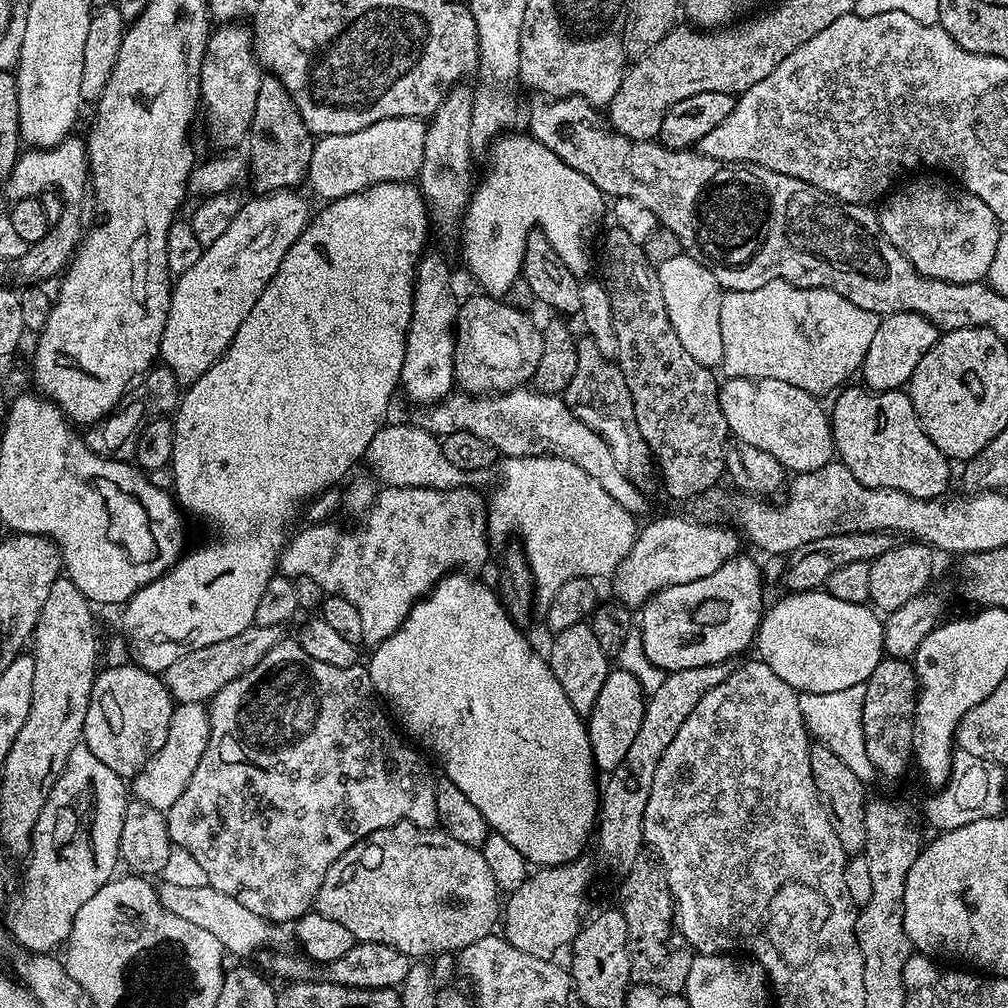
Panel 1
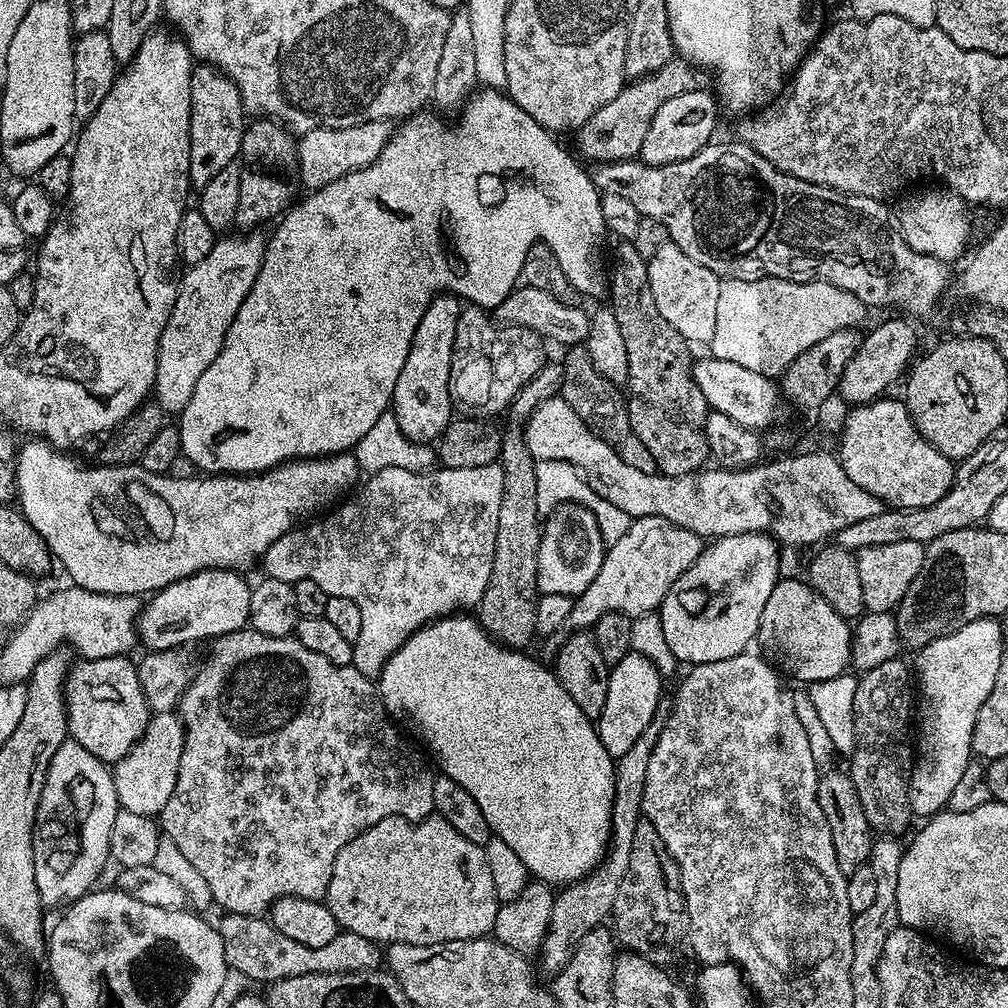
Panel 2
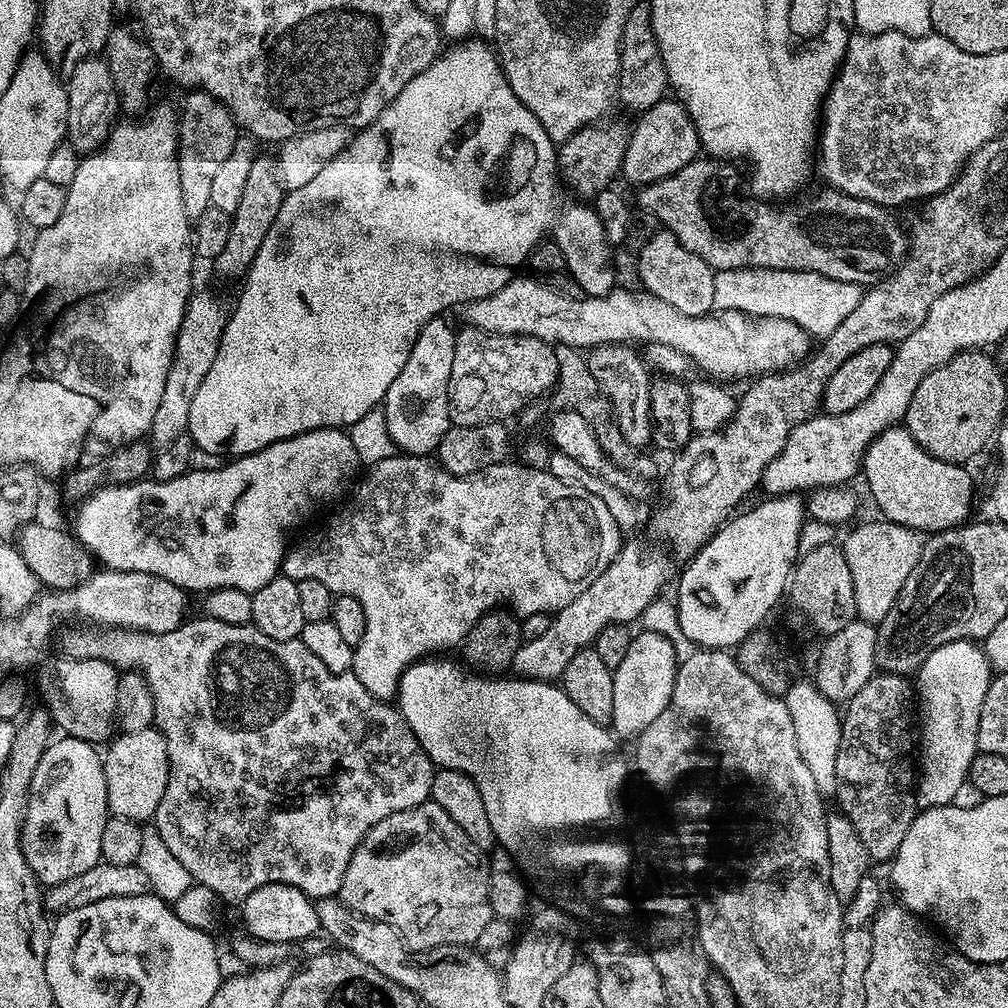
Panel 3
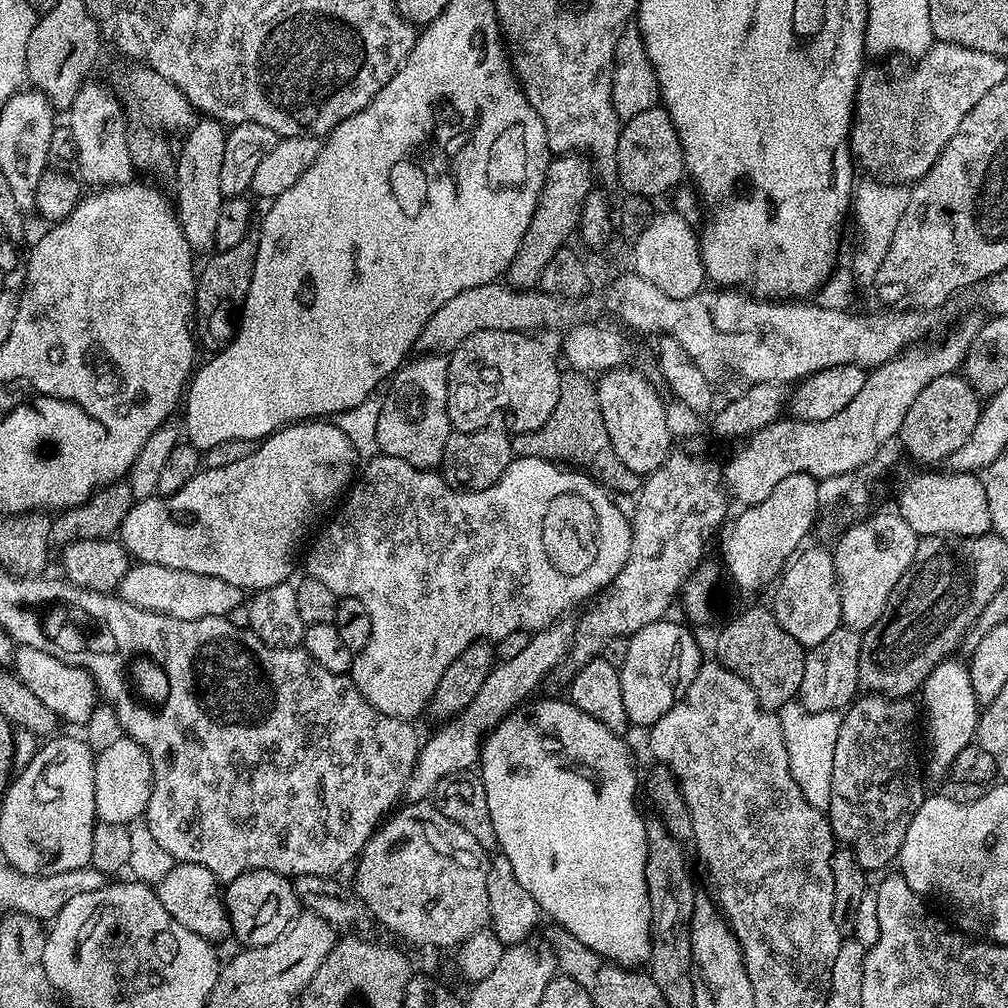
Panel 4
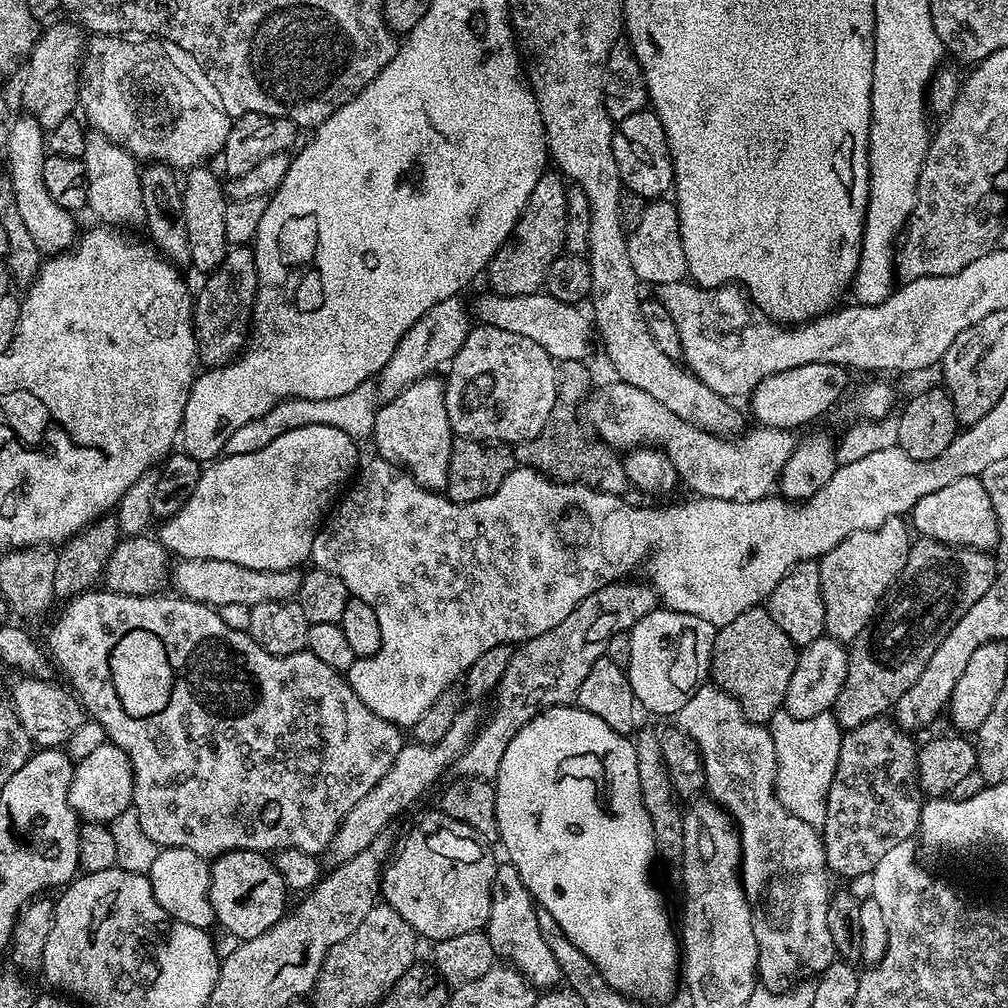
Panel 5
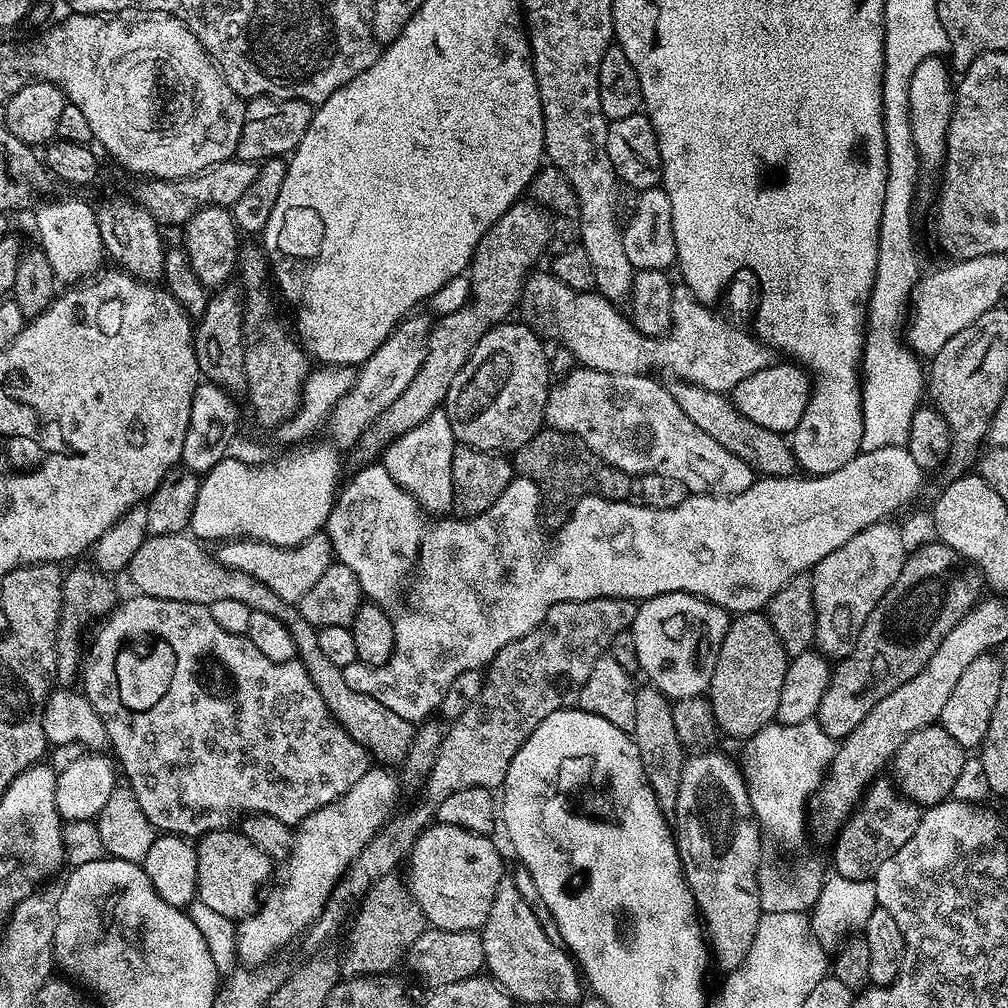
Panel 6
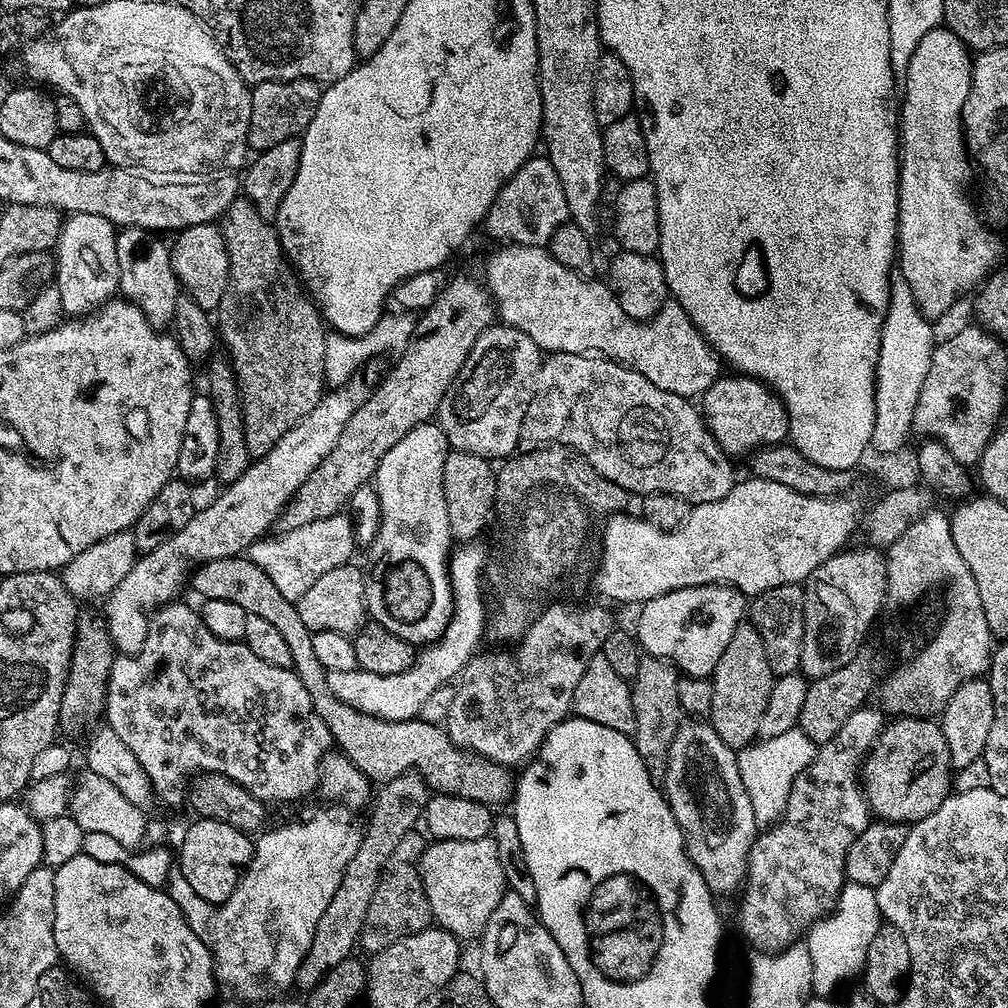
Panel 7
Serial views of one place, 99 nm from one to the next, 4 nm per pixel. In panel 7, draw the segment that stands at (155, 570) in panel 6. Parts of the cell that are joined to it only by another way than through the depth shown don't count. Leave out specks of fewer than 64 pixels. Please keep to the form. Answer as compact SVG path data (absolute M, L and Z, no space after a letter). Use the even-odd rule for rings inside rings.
M247 555L218 558L199 565L191 573L190 588L204 600L222 598L225 602L235 602L242 606L249 616L266 618L272 623L278 634L282 634L286 646L290 646L292 671L302 678L302 686L306 686L306 694L310 694L310 702L314 702L314 710L322 722L330 730L335 747L348 757L350 762L358 766L358 770L367 776L369 781L383 782L393 780L407 772L419 772L433 793L445 792L451 796L461 796L478 800L489 806L497 806L503 800L511 801L514 796L514 776L502 764L496 764L485 756L470 752L460 747L439 724L431 724L419 718L415 720L387 720L374 714L366 714L338 698L330 690L327 670L318 662L314 654L314 638L312 631L302 622L298 615L296 602L285 598L278 586L270 582L266 570L254 566Z

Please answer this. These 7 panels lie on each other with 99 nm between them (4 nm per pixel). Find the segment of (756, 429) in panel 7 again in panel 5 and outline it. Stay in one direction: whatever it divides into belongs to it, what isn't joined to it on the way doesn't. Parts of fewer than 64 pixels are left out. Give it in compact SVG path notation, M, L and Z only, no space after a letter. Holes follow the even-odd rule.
M810 362L806 366L796 366L794 370L784 370L782 374L772 374L758 382L752 391L750 403L756 415L755 423L764 428L783 428L797 430L803 424L819 418L828 412L844 396L848 388L849 369L842 364Z

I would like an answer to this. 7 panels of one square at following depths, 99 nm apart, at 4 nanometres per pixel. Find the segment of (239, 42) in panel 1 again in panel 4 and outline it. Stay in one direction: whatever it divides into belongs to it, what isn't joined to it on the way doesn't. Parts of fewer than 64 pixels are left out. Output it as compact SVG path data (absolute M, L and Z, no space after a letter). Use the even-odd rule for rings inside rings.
M200 118L187 129L183 137L184 145L178 148L174 207L176 217L180 219L182 234L186 234L186 242L190 242L196 254L211 253L216 247L214 233L218 226L218 213L222 211L226 199L222 194L222 182L218 178L218 174L222 174L222 154L226 154L225 135L226 128L221 121Z

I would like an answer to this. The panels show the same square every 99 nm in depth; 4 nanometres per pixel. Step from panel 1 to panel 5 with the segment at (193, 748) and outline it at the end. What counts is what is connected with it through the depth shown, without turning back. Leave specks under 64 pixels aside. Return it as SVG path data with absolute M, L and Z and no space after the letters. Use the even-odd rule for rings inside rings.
M107 742L82 758L72 771L70 806L84 822L111 822L132 808L134 774L130 758L116 744Z

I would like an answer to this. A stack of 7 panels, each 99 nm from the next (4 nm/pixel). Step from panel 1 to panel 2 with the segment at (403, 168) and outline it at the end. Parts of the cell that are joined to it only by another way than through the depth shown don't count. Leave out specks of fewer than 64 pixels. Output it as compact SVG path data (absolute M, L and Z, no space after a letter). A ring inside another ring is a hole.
M375 120L358 126L345 128L315 128L299 137L298 166L300 167L300 183L308 190L315 190L342 178L351 172L373 164L382 154L386 142L392 137L393 125L387 120Z

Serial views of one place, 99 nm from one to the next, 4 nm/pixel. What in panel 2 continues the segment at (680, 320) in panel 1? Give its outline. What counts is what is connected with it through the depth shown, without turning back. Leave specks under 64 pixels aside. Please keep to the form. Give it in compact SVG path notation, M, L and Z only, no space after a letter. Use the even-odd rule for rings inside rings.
M671 242L660 246L648 260L648 277L650 291L654 293L654 306L658 306L662 318L666 318L666 322L670 322L670 326L674 326L674 330L678 330L678 334L693 345L711 342L718 315L721 277L706 270L706 266L699 262L694 262L694 258L682 254L682 250Z

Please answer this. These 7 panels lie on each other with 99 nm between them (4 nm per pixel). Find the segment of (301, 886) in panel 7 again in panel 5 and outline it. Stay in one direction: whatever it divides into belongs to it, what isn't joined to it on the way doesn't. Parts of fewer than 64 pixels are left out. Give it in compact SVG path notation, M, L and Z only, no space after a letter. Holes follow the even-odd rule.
M465 703L460 713L454 718L454 726L446 730L446 738L442 738L442 742L430 745L405 743L394 766L380 779L378 786L374 786L374 790L370 790L370 794L366 794L366 798L362 798L362 802L358 802L358 806L354 806L354 810L350 810L350 814L346 814L346 818L340 823L330 849L333 865L346 862L354 858L354 854L366 850L366 846L370 846L370 842L378 838L380 831L393 823L391 820L395 816L402 815L447 768L449 771L455 765L456 759L468 749L468 743L480 730L482 723L480 708L479 703Z

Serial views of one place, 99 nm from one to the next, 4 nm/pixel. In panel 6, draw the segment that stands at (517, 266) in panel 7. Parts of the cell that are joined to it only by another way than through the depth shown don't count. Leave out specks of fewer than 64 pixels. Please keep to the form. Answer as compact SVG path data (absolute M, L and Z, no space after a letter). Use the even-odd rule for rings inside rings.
M540 271L531 273L525 281L522 297L524 306L527 306L530 313L541 316L543 324L554 330L560 340L558 342L570 349L577 363L583 367L602 370L604 373L636 375L645 375L656 368L670 372L670 376L675 379L686 380L706 390L728 394L734 386L738 386L738 382L742 382L742 378L750 378L750 374L758 374L758 370L773 363L774 356L768 345L762 343L749 329L748 333L746 329L731 324L726 317L715 316L713 309L694 298L694 294L683 284L673 287L671 330L662 337L651 337L642 335L633 326L631 319L625 313L623 315L618 312L619 307L599 292L572 290L549 271Z

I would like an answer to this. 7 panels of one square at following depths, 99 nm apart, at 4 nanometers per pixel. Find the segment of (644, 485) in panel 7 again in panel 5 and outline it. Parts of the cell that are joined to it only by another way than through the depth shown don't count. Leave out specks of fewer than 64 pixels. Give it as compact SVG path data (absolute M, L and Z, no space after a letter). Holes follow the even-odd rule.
M623 382L604 384L589 392L588 399L582 405L582 416L590 425L591 431L599 436L605 444L617 450L631 450L645 446L664 449L664 453L672 459L678 470L681 481L693 488L697 497L718 498L719 500L761 500L777 487L782 466L795 451L798 440L791 431L783 428L753 427L745 431L739 438L725 438L703 432L701 428L690 426L690 422L680 420L678 414L670 414L662 402L650 398L646 390L638 390L638 386L630 386Z

